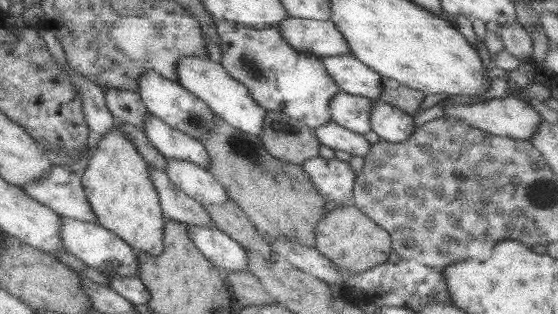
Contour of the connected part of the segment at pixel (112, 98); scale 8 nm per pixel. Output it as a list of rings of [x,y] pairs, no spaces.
[[[105,88],[103,97],[106,109],[123,123],[132,124],[142,130],[145,117],[149,114],[138,93],[117,88]]]

